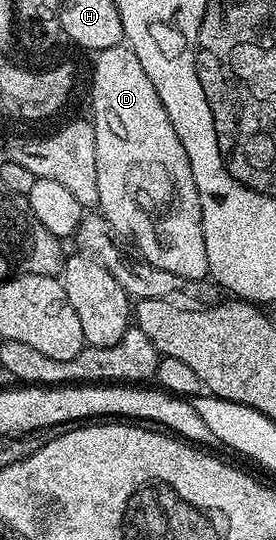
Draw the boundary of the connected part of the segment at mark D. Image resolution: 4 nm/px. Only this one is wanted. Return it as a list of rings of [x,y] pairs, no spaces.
[[[128,45],[109,47],[97,52],[93,59],[94,80],[90,83],[90,111],[94,114],[92,122],[96,133],[96,185],[100,189],[97,210],[102,218],[107,219],[145,259],[152,261],[152,265],[157,265],[160,269],[168,269],[168,273],[176,273],[176,277],[184,277],[191,281],[202,278],[205,280],[210,266],[208,265],[208,249],[204,249],[200,193],[196,189],[196,180],[192,177],[192,165],[188,161],[188,153],[184,153],[184,145],[180,145],[180,137],[176,137],[176,129],[172,129],[172,121],[168,121],[168,113],[164,113],[164,105],[152,81],[148,81],[148,73],[144,73],[144,68],[141,67],[136,53]]]

